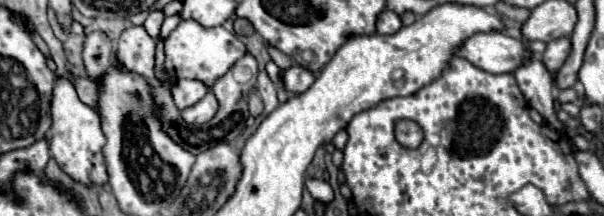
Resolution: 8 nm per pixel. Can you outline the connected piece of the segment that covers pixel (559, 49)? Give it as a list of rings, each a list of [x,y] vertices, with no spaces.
[[[566,36],[566,38],[552,40],[552,42],[548,44],[546,52],[542,54],[542,60],[544,60],[544,64],[548,66],[548,70],[550,70],[552,74],[556,74],[558,68],[564,64],[564,60],[566,60],[568,54],[570,54],[570,38]]]

